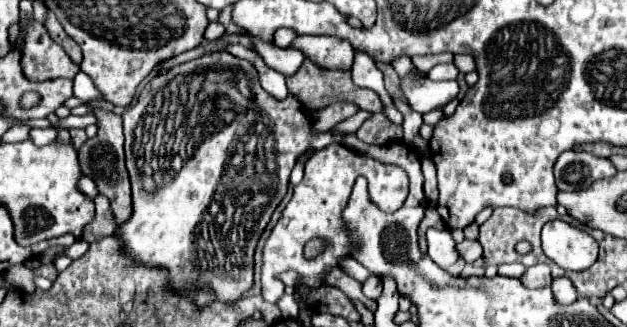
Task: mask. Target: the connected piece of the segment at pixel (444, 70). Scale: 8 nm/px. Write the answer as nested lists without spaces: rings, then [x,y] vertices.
[[[437,64],[431,72],[429,78],[431,80],[455,80],[459,74],[459,70],[455,70],[453,64]]]

